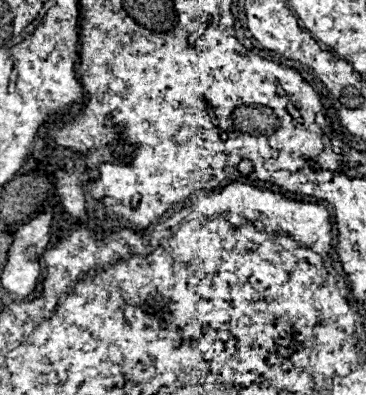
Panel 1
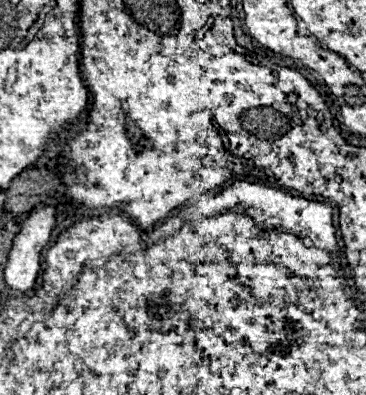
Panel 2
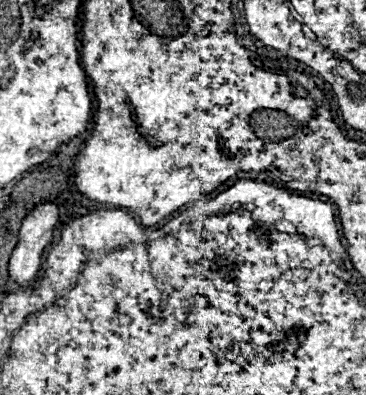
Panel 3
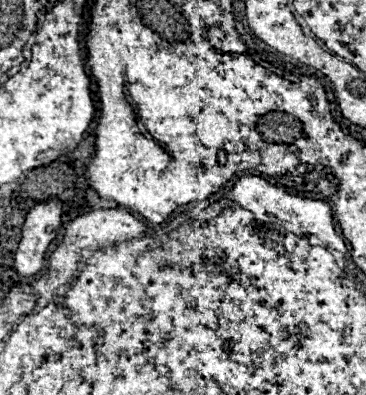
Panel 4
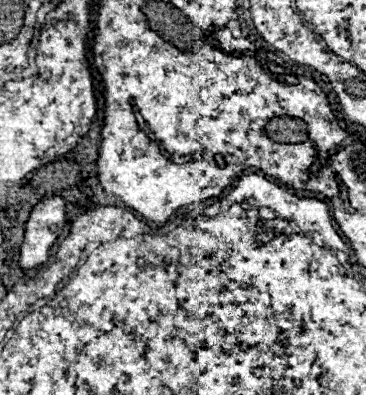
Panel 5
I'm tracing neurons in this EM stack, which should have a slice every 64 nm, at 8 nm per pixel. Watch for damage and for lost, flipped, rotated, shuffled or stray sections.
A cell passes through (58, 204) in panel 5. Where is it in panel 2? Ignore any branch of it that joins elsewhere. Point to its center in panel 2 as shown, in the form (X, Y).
(24, 263)

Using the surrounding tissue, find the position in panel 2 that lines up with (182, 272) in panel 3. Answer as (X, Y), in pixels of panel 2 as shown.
(182, 272)

